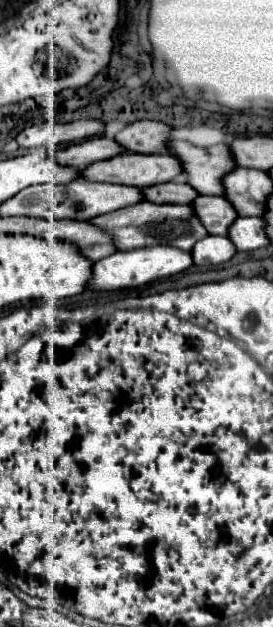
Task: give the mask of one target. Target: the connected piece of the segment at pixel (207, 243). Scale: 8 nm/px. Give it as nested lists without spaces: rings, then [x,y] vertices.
[[[207,236],[205,240],[199,240],[193,250],[191,258],[197,266],[217,266],[227,262],[235,254],[235,246],[225,236]]]

